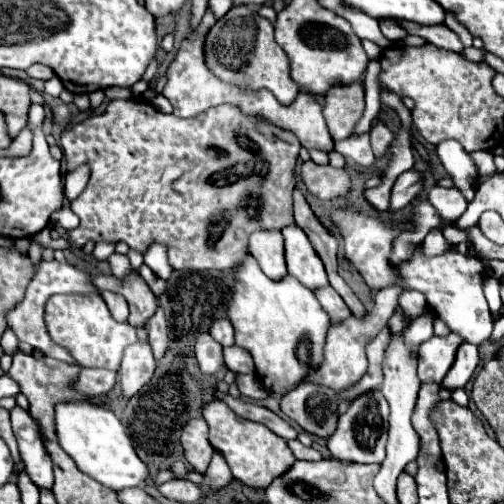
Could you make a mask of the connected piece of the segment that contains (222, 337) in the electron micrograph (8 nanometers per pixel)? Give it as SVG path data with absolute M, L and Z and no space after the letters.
M217 319L217 321L211 325L209 333L211 333L211 335L213 335L213 339L215 339L215 341L219 341L223 347L229 347L229 345L233 345L233 343L235 343L233 325L231 325L231 321L229 321L229 319Z

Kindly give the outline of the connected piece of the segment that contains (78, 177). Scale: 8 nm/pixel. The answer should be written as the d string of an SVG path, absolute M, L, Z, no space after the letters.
M79 167L71 173L67 173L67 177L65 177L65 197L69 201L79 197L81 191L87 187L87 181L89 181L89 169L87 167Z

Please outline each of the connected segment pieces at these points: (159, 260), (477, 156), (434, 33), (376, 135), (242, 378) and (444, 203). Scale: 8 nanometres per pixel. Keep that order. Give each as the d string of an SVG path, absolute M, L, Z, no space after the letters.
M151 243L151 247L143 253L143 261L161 279L167 279L171 275L171 267L169 267L167 251L165 251L165 245L163 243Z
M475 151L475 153L471 153L471 159L475 161L479 175L483 175L483 177L489 177L497 171L491 151Z
M401 21L401 25L411 33L411 35L419 35L423 39L427 39L429 43L437 45L437 47L445 47L449 51L461 53L465 47L461 43L461 39L457 37L457 33L453 33L445 23L437 23L431 27L419 25L419 23L411 23L411 21Z
M377 123L371 131L371 147L375 151L375 157L383 157L393 141L393 133L385 123Z
M237 373L235 383L237 383L241 395L245 395L249 399L265 399L269 395L269 391L265 391L265 387L261 387L261 383L257 381L255 375L241 375L241 373Z
M435 185L429 191L429 203L439 211L441 219L443 219L443 225L459 219L465 211L465 197L457 187L443 189L443 187Z

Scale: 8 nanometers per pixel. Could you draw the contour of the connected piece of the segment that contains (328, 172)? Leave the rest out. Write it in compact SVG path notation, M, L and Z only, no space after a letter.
M311 159L301 165L301 177L309 189L319 199L343 197L349 193L349 173L345 169L335 169L331 165L317 165Z

